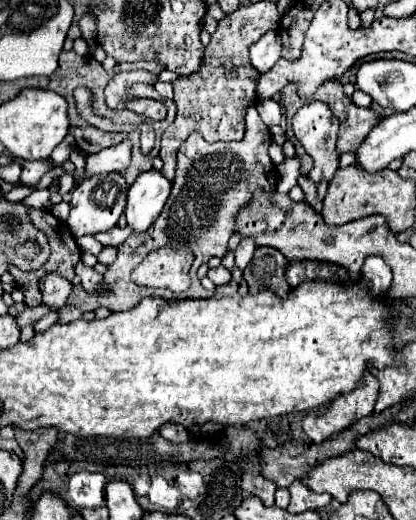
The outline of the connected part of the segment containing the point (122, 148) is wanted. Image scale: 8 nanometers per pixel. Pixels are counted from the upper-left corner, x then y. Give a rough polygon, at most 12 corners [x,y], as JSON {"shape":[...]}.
{"shape":[[129,142],[89,154],[79,180],[127,168]]}

